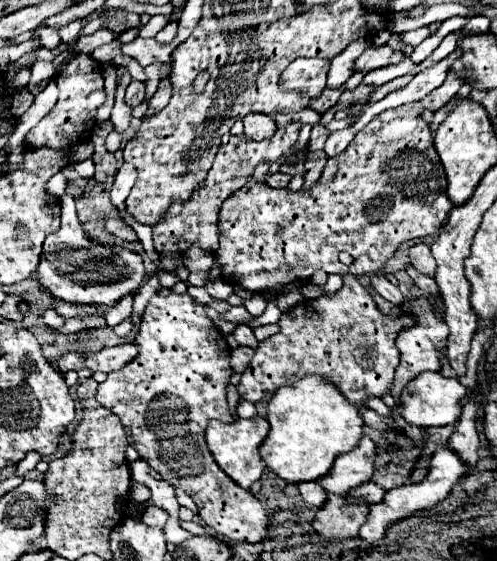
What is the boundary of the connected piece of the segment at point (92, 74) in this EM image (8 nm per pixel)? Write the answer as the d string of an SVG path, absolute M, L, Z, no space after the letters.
M78 55L72 59L62 71L60 77L56 77L60 97L54 105L54 109L26 135L24 143L28 147L50 147L60 149L66 153L78 145L80 141L88 139L92 135L92 129L96 125L96 109L104 103L104 79L100 73L100 63L96 63L90 55Z

